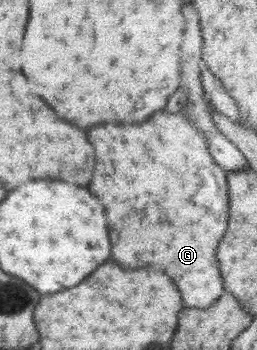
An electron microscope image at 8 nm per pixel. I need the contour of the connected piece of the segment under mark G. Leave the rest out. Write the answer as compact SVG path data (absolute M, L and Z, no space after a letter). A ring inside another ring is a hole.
M165 111L155 113L147 123L141 123L141 127L107 123L91 129L87 135L89 143L95 149L97 159L97 175L93 175L89 189L105 205L109 237L111 237L111 259L125 269L159 265L167 275L171 271L171 277L183 297L185 307L205 309L213 305L213 301L217 301L223 295L223 279L219 273L215 253L227 229L230 203L227 197L225 171L219 165L215 165L216 161L213 161L207 149L206 139L203 139L203 135L187 121L185 111L175 115ZM141 211L145 211L145 219L137 217Z

